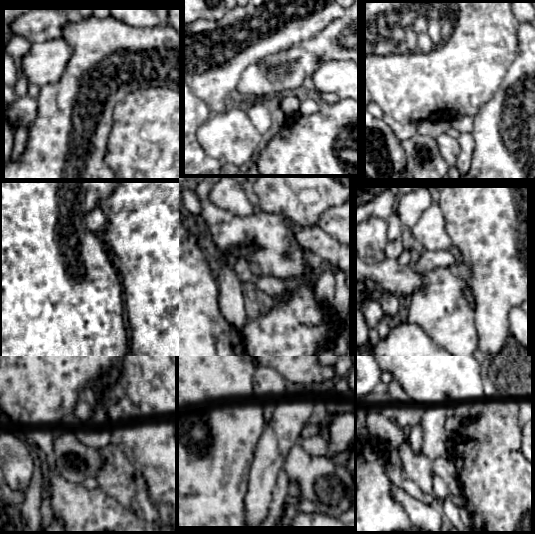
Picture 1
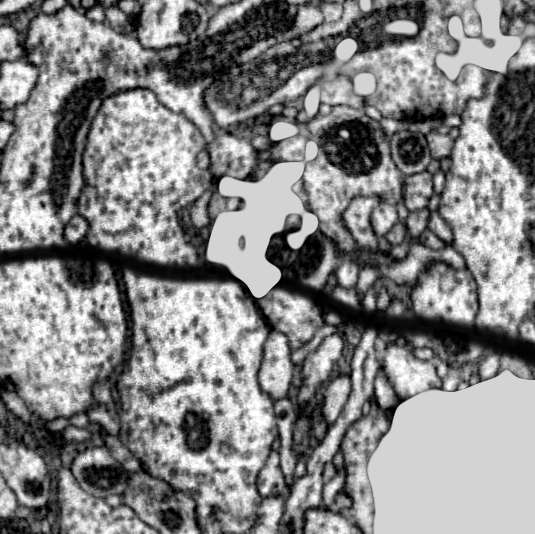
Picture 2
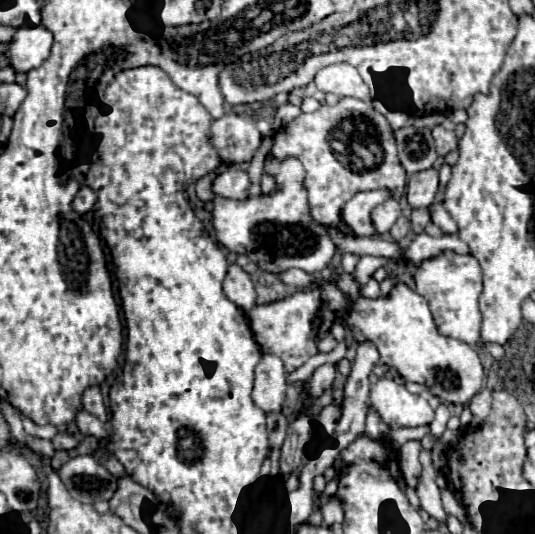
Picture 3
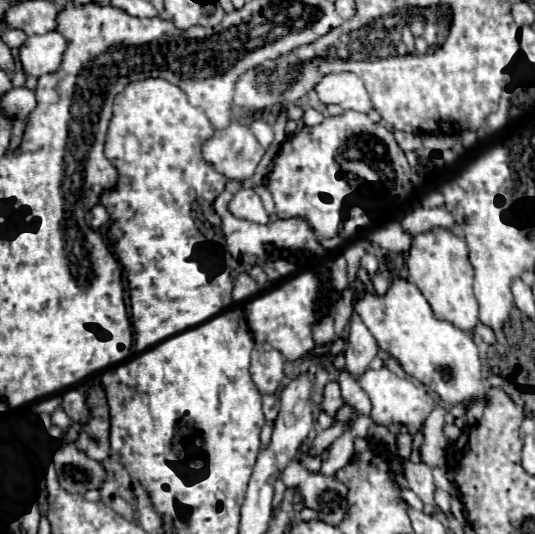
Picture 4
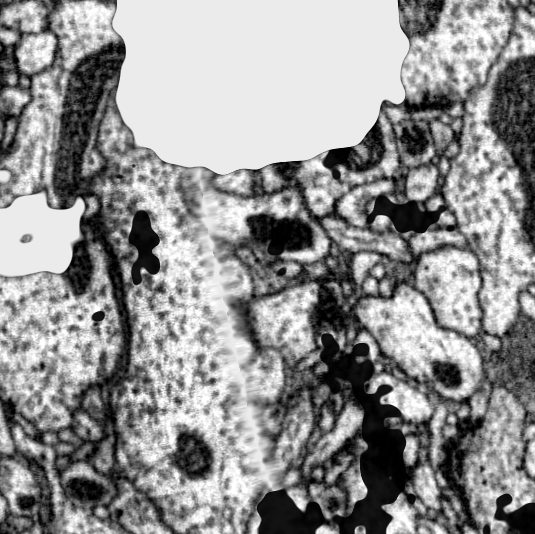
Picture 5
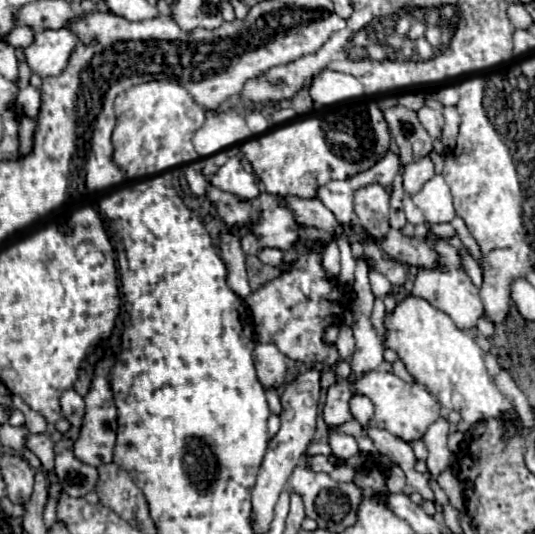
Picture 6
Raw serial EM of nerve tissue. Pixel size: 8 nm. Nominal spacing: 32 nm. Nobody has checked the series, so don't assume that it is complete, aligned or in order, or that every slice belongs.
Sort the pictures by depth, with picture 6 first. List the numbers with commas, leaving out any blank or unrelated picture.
6, 1, 4, 5, 3, 2

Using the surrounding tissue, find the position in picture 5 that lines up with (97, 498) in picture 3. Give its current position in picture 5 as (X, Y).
(98, 504)

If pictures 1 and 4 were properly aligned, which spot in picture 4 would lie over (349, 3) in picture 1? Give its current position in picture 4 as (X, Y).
(349, 12)

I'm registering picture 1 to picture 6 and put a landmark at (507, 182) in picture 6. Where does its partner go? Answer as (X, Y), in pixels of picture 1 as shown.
(504, 208)

